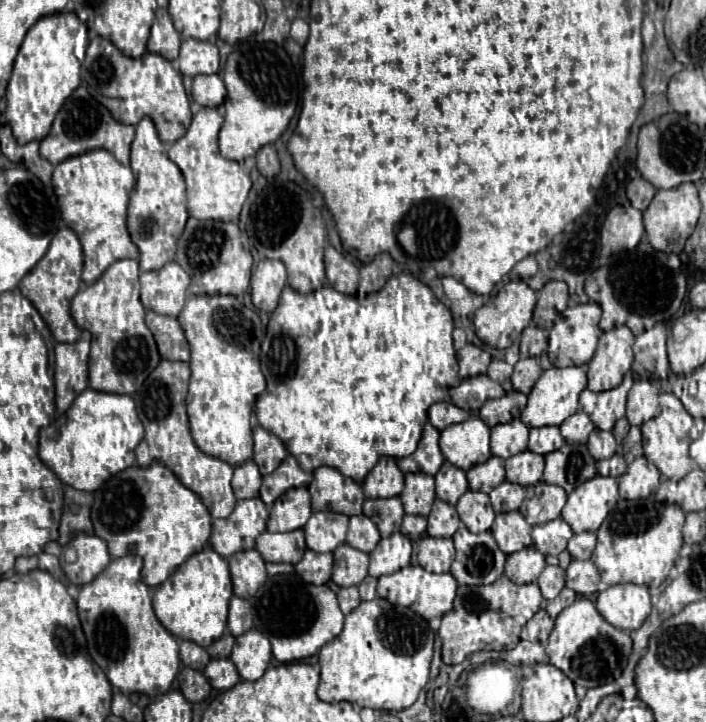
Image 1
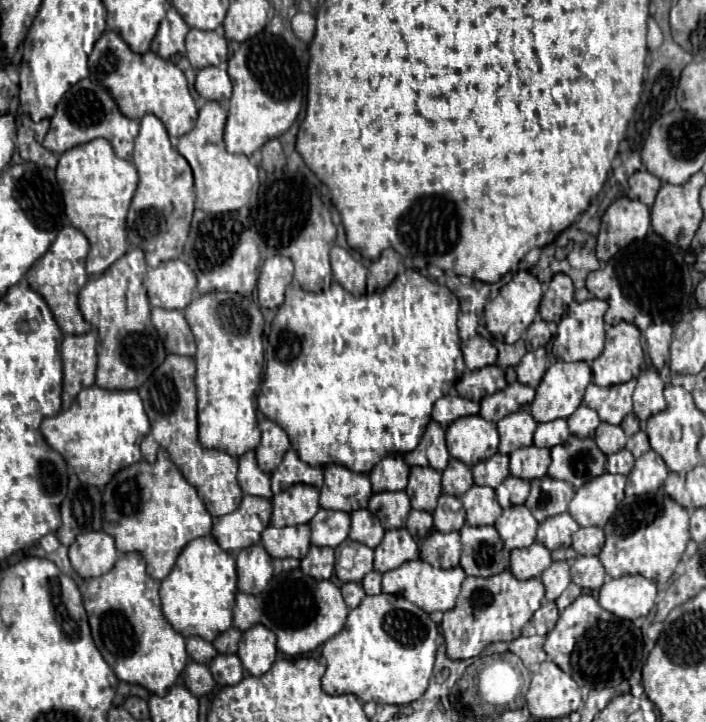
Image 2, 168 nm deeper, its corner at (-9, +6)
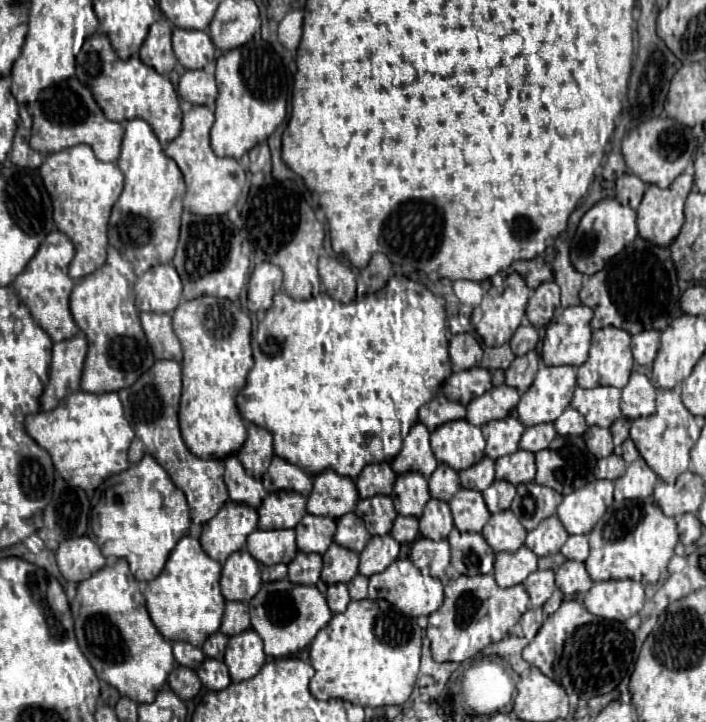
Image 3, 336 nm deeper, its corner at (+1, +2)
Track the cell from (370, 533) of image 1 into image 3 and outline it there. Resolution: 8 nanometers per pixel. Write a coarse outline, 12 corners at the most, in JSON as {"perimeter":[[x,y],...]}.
{"perimeter":[[356,513],[336,519],[334,541],[360,553],[370,533]]}

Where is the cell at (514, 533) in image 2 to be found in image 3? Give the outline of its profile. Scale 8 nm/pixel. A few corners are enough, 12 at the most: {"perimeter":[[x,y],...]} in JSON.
{"perimeter":[[508,511],[492,515],[482,535],[496,553],[518,551],[526,529]]}

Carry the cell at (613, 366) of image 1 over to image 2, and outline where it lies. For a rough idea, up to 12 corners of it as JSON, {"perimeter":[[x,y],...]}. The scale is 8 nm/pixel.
{"perimeter":[[620,321],[592,363],[592,381],[608,387],[640,373],[640,329]]}

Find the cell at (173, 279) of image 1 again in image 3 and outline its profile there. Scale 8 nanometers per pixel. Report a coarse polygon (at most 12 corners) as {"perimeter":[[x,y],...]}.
{"perimeter":[[174,265],[134,285],[138,311],[172,313],[182,297]]}

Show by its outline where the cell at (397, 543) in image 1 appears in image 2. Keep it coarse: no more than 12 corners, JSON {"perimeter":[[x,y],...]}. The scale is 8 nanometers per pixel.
{"perimeter":[[406,529],[386,531],[374,569],[386,573],[418,557]]}

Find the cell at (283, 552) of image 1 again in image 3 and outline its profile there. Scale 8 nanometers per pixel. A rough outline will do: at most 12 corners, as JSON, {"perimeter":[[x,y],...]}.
{"perimeter":[[256,529],[246,549],[262,565],[288,565],[294,529]]}

